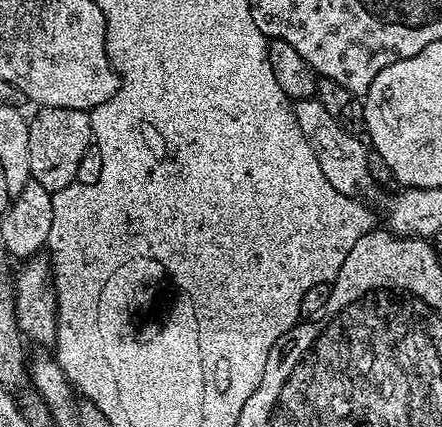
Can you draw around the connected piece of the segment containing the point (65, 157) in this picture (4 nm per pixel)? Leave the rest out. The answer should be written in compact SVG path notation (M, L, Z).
M41 107L34 117L28 118L31 139L31 178L50 193L57 193L63 187L74 184L79 171L79 162L94 144L91 119L83 109L67 107Z

